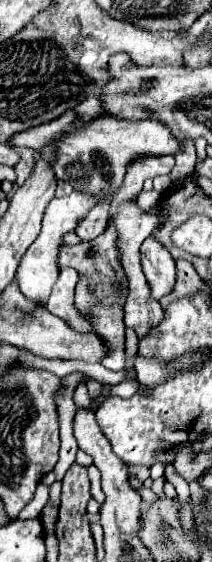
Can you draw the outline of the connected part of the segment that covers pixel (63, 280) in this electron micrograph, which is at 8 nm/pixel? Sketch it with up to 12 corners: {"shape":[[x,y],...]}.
{"shape":[[63,268],[45,306],[71,322],[77,332],[92,326],[73,310],[73,290],[79,278]]}

